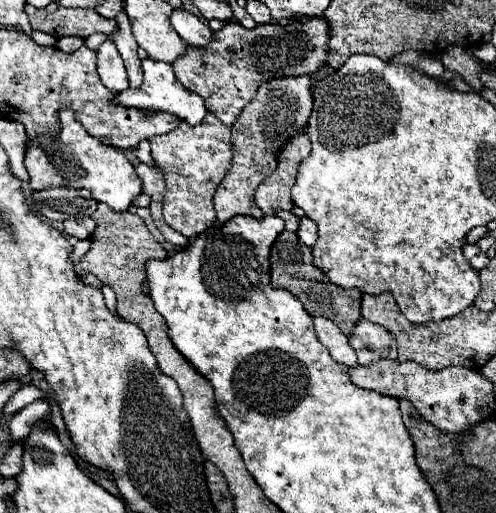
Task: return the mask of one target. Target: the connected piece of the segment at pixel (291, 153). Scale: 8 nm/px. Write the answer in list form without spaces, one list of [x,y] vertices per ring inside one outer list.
[[[297,132],[289,138],[277,152],[277,168],[259,184],[255,190],[255,204],[263,210],[263,214],[275,216],[277,210],[293,210],[295,204],[291,200],[291,188],[297,178],[297,170],[301,162],[311,152],[309,134]]]

